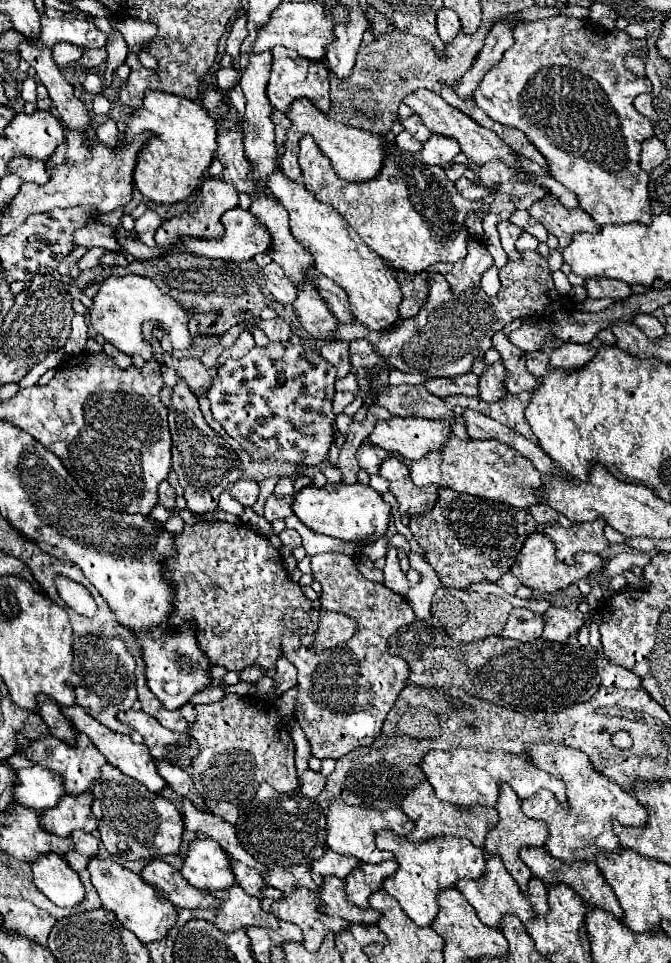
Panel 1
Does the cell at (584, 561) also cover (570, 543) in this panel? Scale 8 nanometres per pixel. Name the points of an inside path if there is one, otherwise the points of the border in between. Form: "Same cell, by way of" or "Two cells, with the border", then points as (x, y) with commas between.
Two cells, with the border (539, 530), (543, 531), (553, 540), (556, 546), (557, 558), (567, 564), (573, 565), (574, 555), (579, 552), (592, 552), (600, 555)

